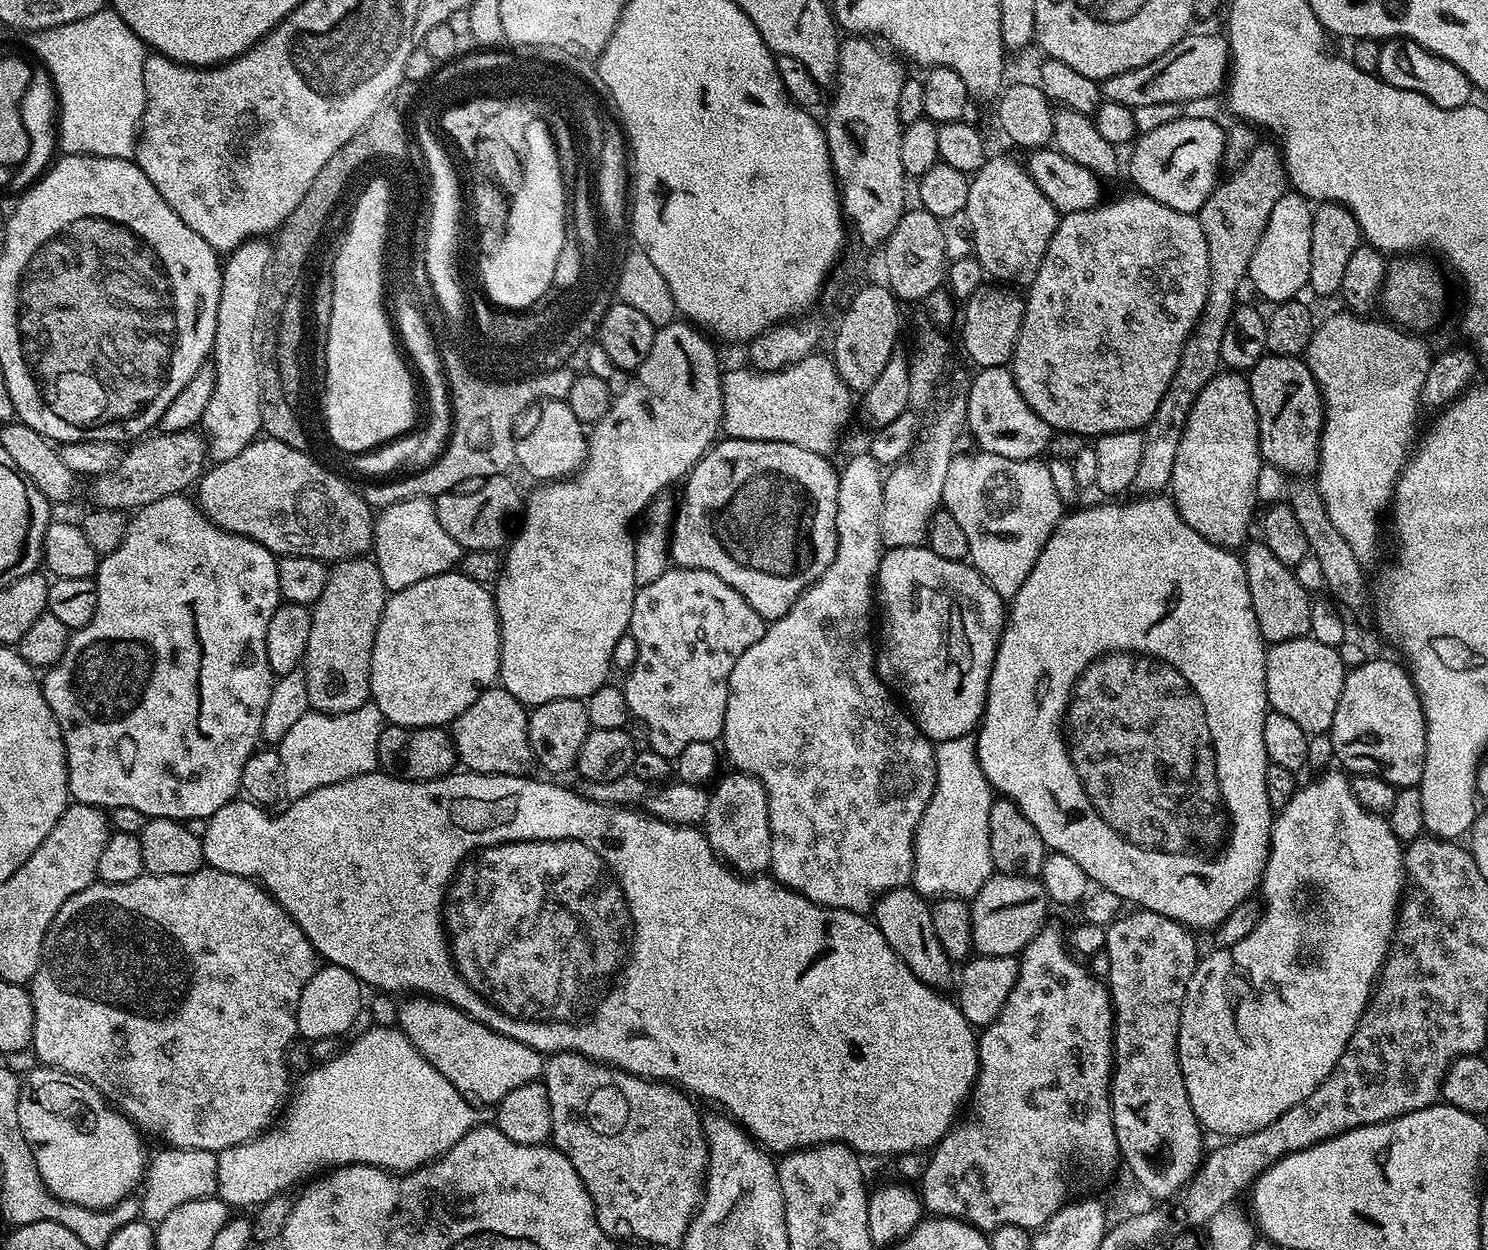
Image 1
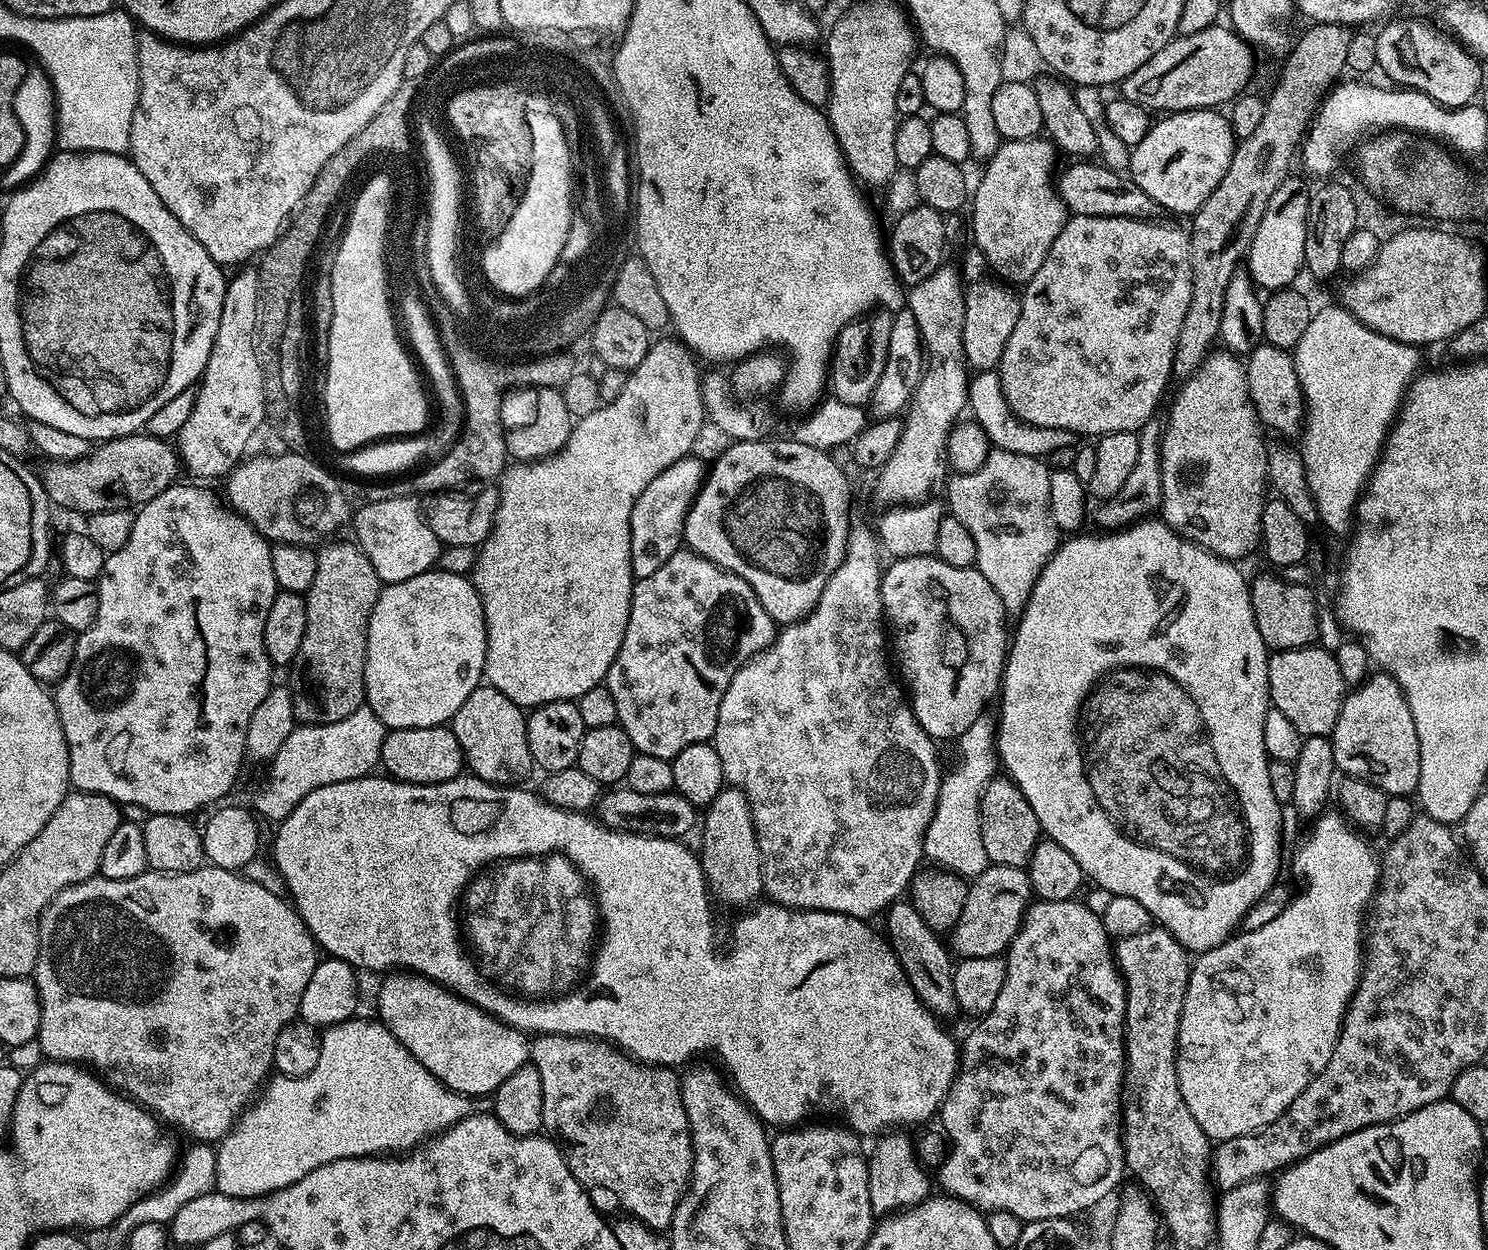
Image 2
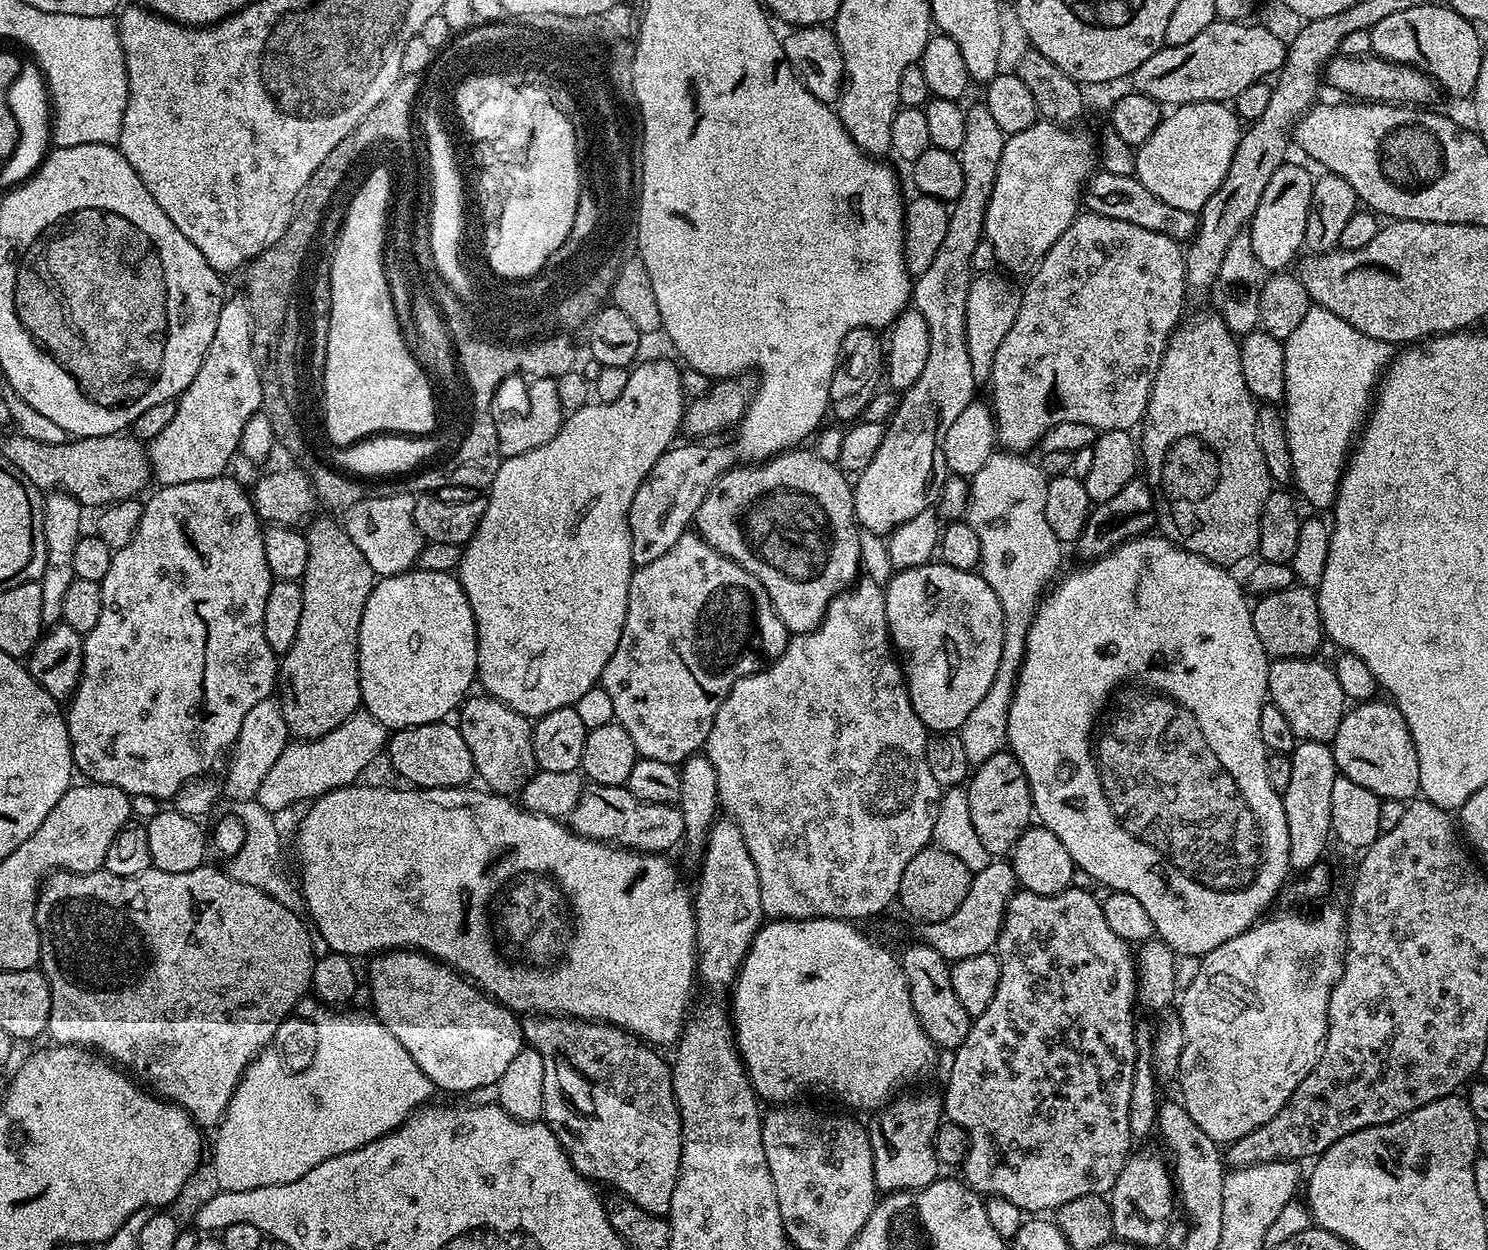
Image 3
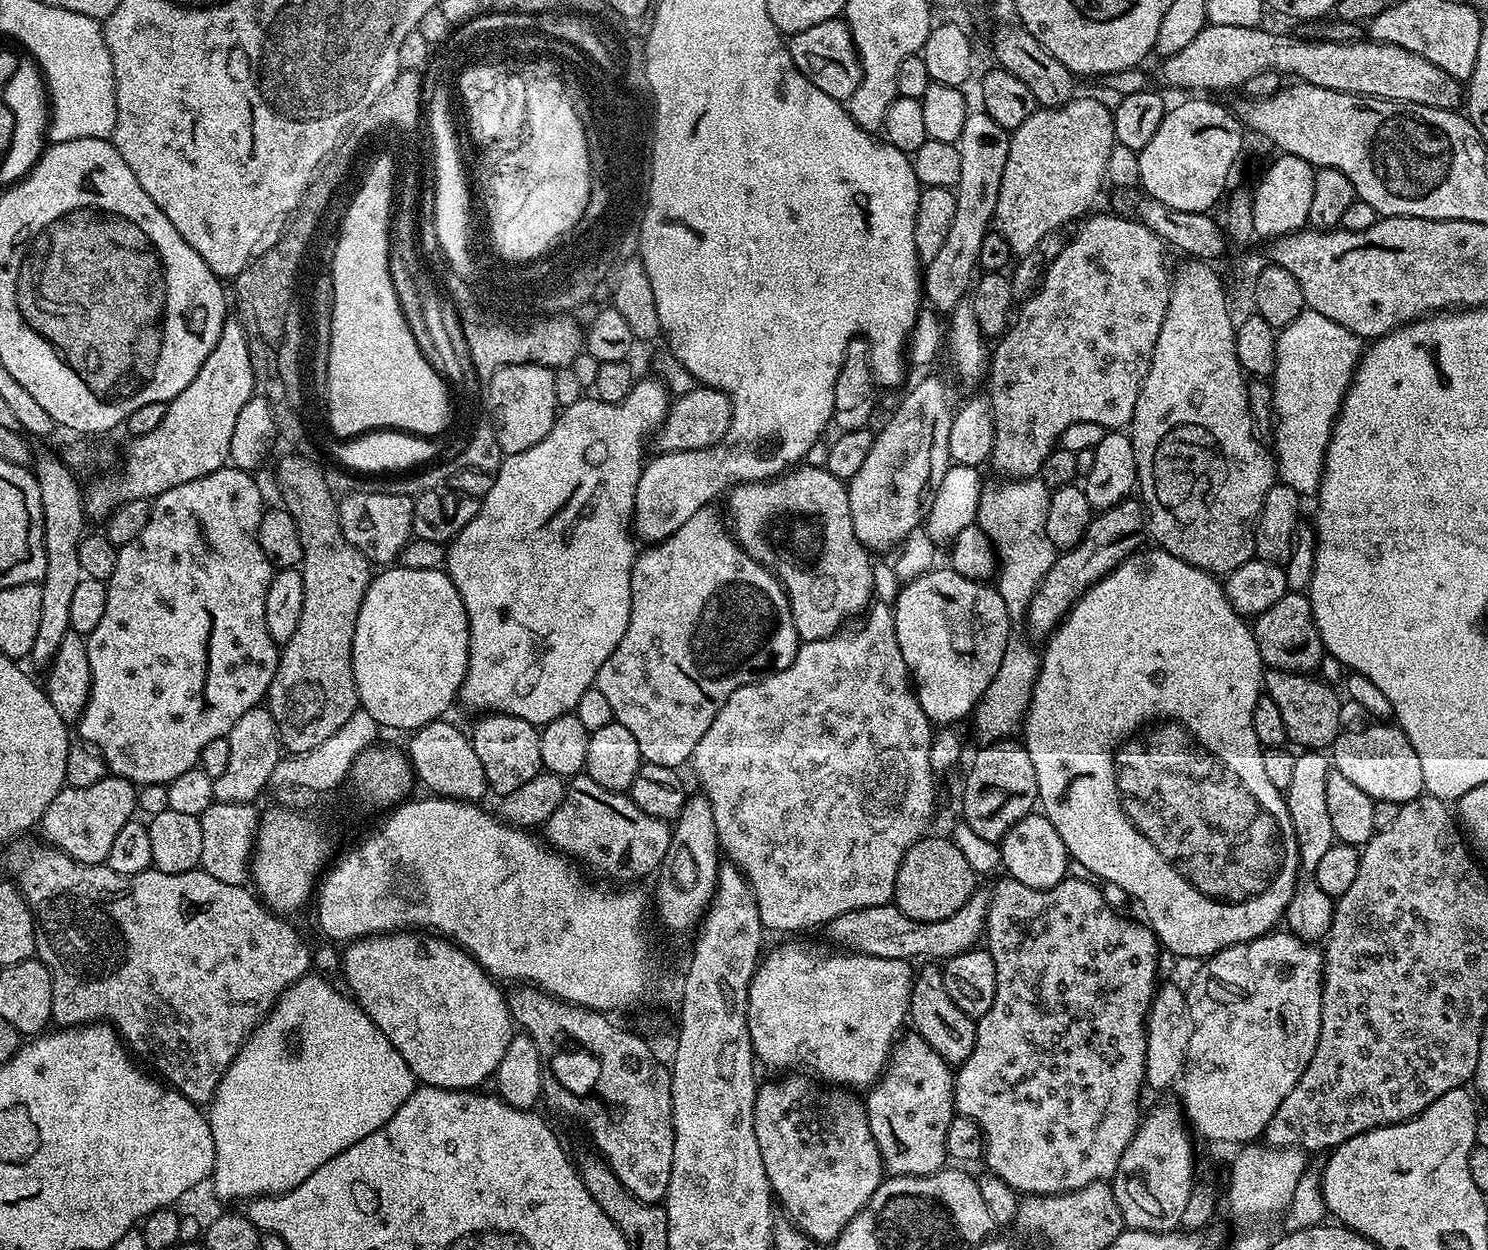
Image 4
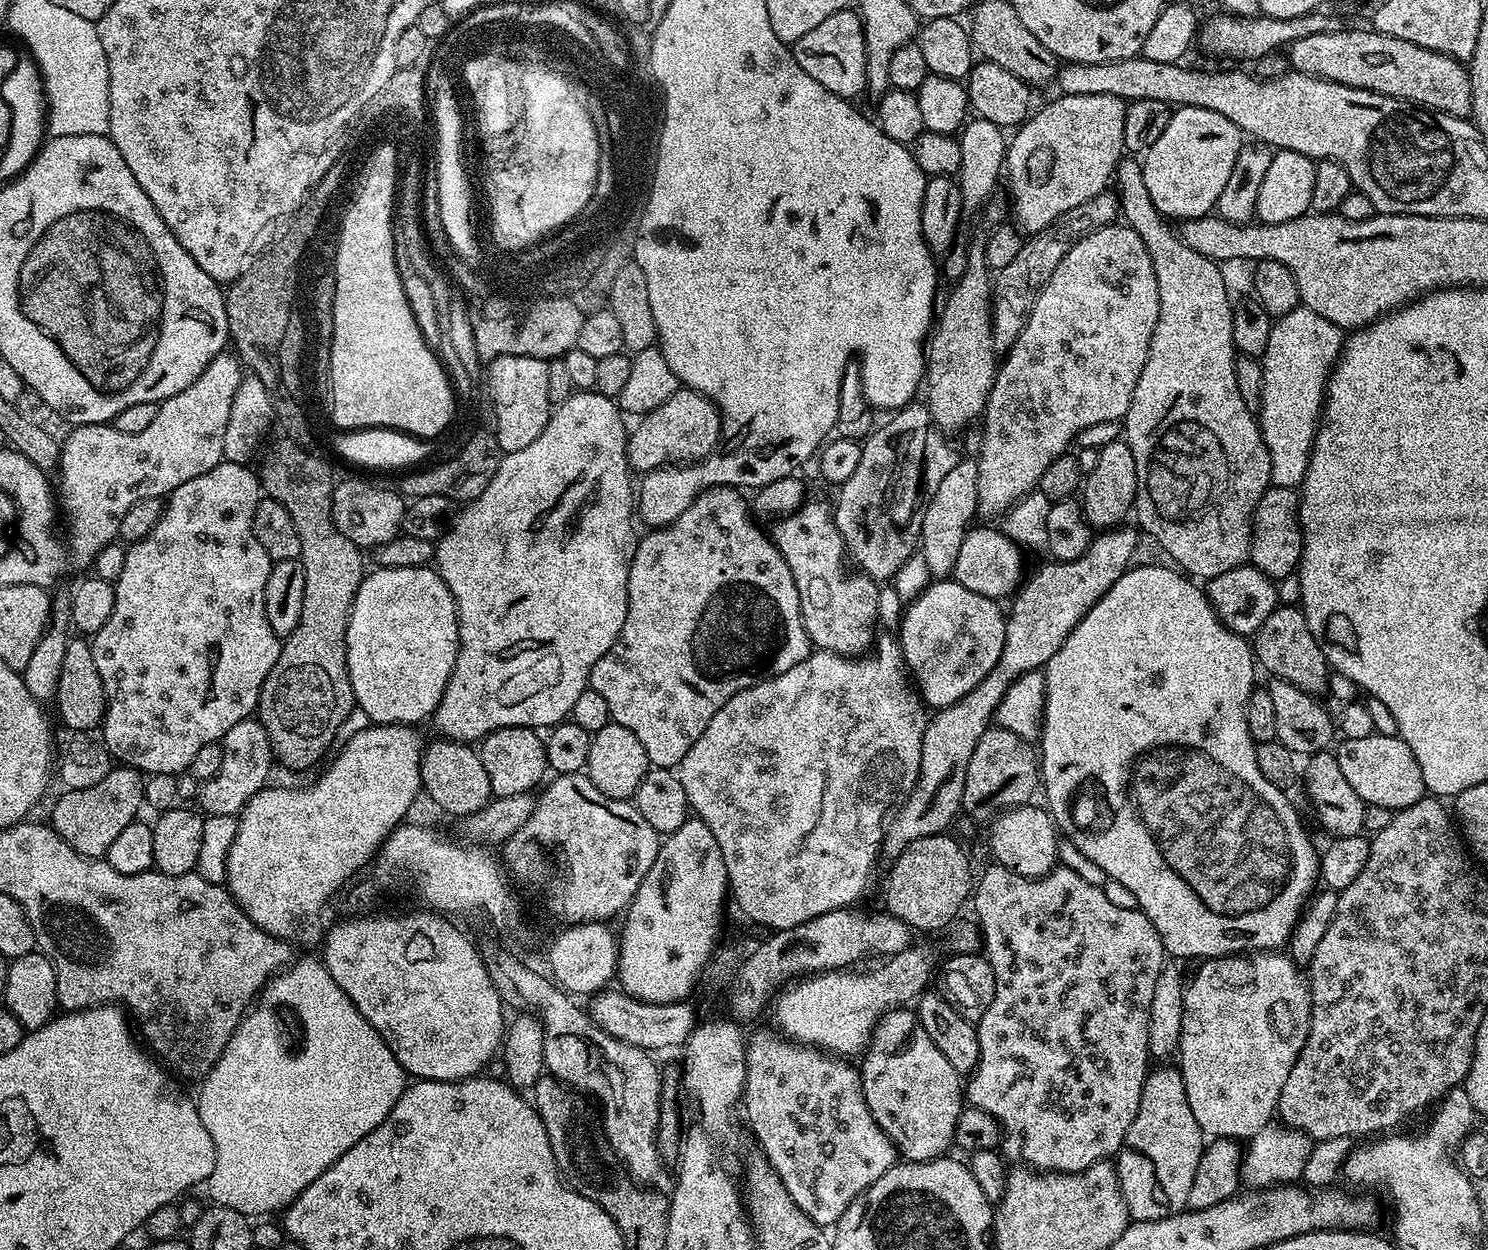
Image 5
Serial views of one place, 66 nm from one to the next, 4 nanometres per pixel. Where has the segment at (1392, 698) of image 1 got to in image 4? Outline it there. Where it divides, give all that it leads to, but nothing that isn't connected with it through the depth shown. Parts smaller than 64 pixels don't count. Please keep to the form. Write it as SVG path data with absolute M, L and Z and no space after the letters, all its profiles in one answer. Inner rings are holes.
M1372 722L1369 728L1360 728L1357 732L1341 731L1330 749L1331 767L1343 774L1349 782L1354 782L1371 800L1385 800L1395 804L1405 804L1414 798L1425 795L1421 763L1418 754L1410 744L1403 730L1392 722Z

